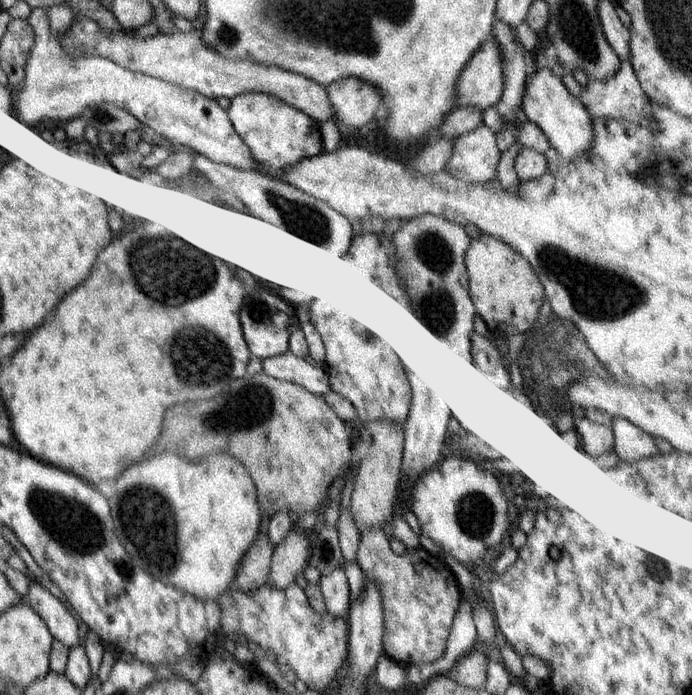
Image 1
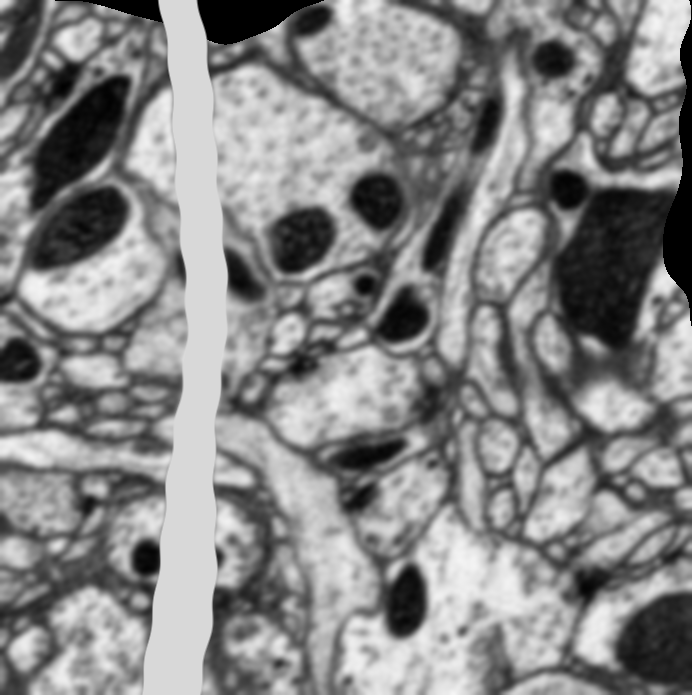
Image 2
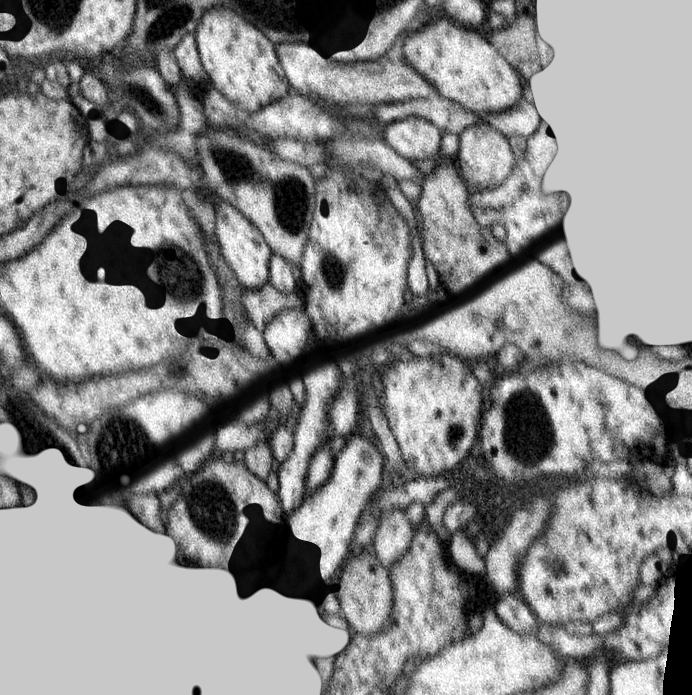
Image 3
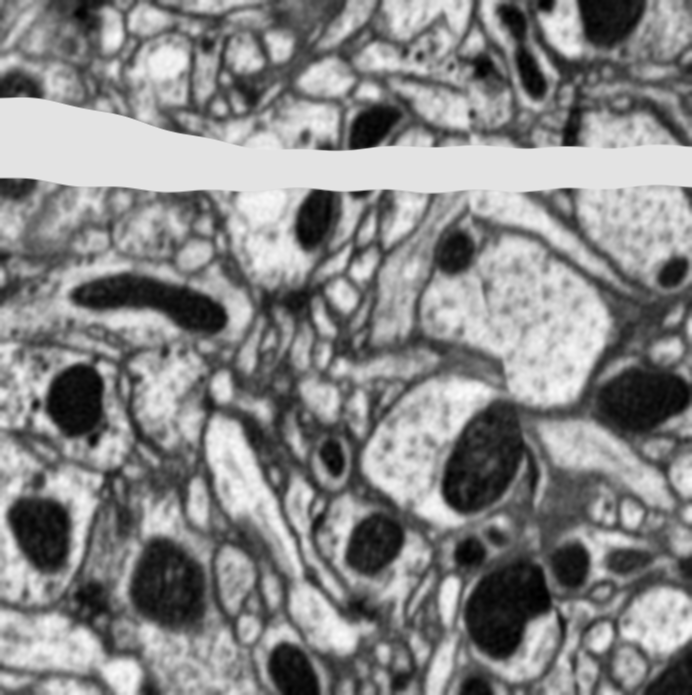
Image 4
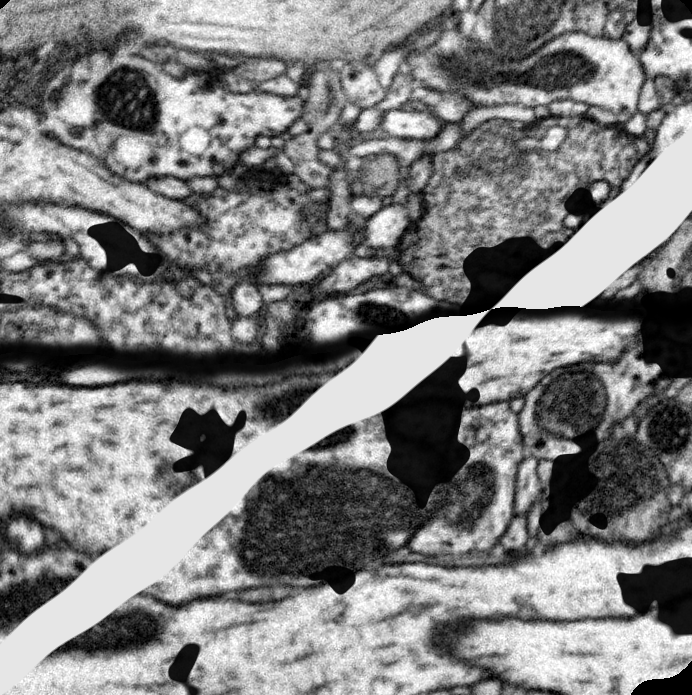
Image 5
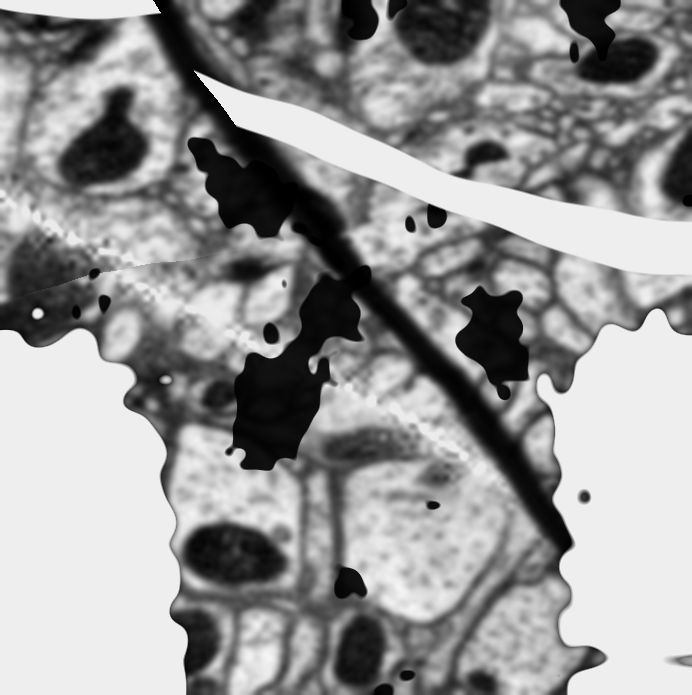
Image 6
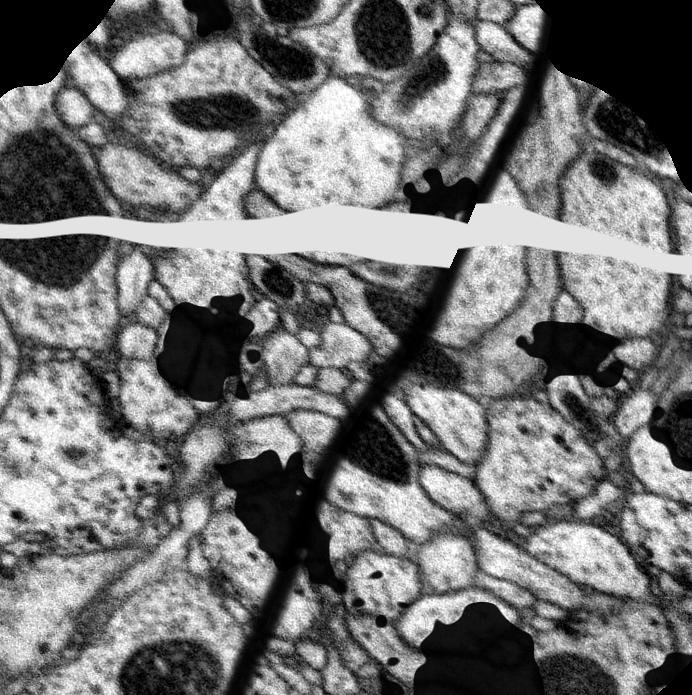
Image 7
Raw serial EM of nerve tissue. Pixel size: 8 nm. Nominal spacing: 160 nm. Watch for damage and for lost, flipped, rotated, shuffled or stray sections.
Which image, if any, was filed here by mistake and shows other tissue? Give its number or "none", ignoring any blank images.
5

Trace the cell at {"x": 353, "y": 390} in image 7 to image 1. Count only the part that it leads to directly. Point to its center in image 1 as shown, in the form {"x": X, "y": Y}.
{"x": 287, "y": 367}

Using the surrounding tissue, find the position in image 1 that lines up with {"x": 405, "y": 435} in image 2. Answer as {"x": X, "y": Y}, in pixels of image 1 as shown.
{"x": 436, "y": 255}

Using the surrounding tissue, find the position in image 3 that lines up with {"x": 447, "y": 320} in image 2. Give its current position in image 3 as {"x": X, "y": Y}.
{"x": 289, "y": 159}

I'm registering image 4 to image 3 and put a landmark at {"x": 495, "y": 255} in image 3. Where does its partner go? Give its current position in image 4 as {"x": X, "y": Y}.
{"x": 146, "y": 218}

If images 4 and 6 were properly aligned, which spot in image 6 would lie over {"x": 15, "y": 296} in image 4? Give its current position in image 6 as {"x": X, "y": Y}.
{"x": 298, "y": 71}

